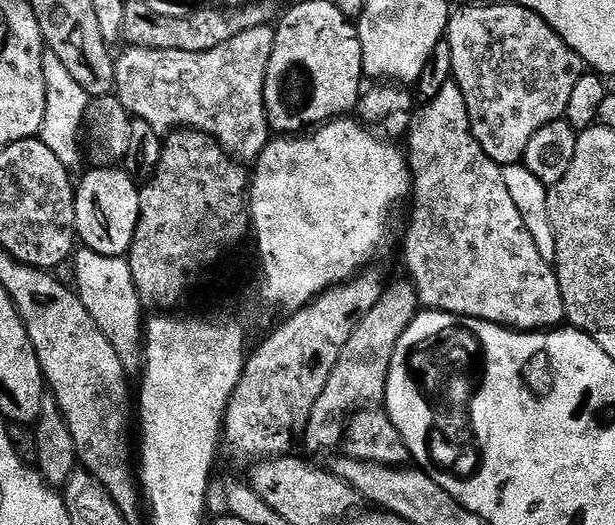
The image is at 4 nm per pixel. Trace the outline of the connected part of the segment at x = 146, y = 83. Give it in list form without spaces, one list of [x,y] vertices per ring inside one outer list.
[[[270,23],[257,26],[255,30],[246,30],[243,34],[238,34],[235,38],[229,39],[224,45],[217,46],[213,50],[205,50],[204,53],[186,53],[182,50],[159,50],[149,48],[124,47],[123,53],[118,53],[115,61],[115,90],[114,95],[118,96],[121,105],[125,110],[137,119],[144,119],[157,133],[166,134],[172,130],[194,130],[203,132],[207,136],[212,136],[217,143],[240,162],[254,162],[258,160],[260,154],[265,150],[268,140],[272,139],[273,133],[270,124],[267,123],[265,114],[265,74],[269,66],[269,58],[273,54],[273,42],[275,34]]]

